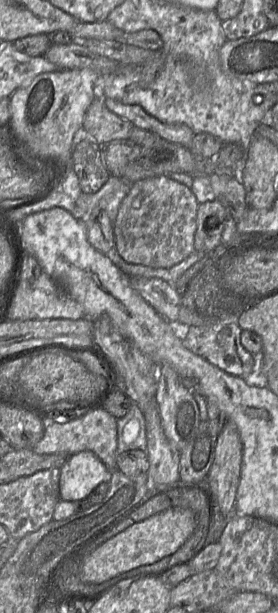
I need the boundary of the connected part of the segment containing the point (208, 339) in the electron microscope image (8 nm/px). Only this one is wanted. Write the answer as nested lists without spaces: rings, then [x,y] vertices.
[[[219,313],[215,319],[201,326],[190,326],[187,336],[183,340],[186,348],[205,358],[221,370],[243,379],[253,370],[254,357],[241,343],[242,328],[237,324],[238,314]]]

